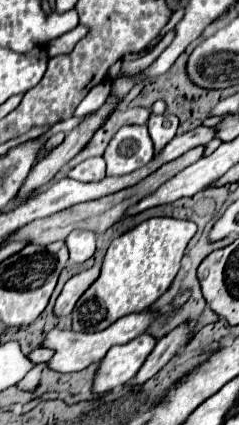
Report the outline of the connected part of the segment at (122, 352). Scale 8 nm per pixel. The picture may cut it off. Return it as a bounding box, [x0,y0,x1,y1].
[93,333,157,395]

